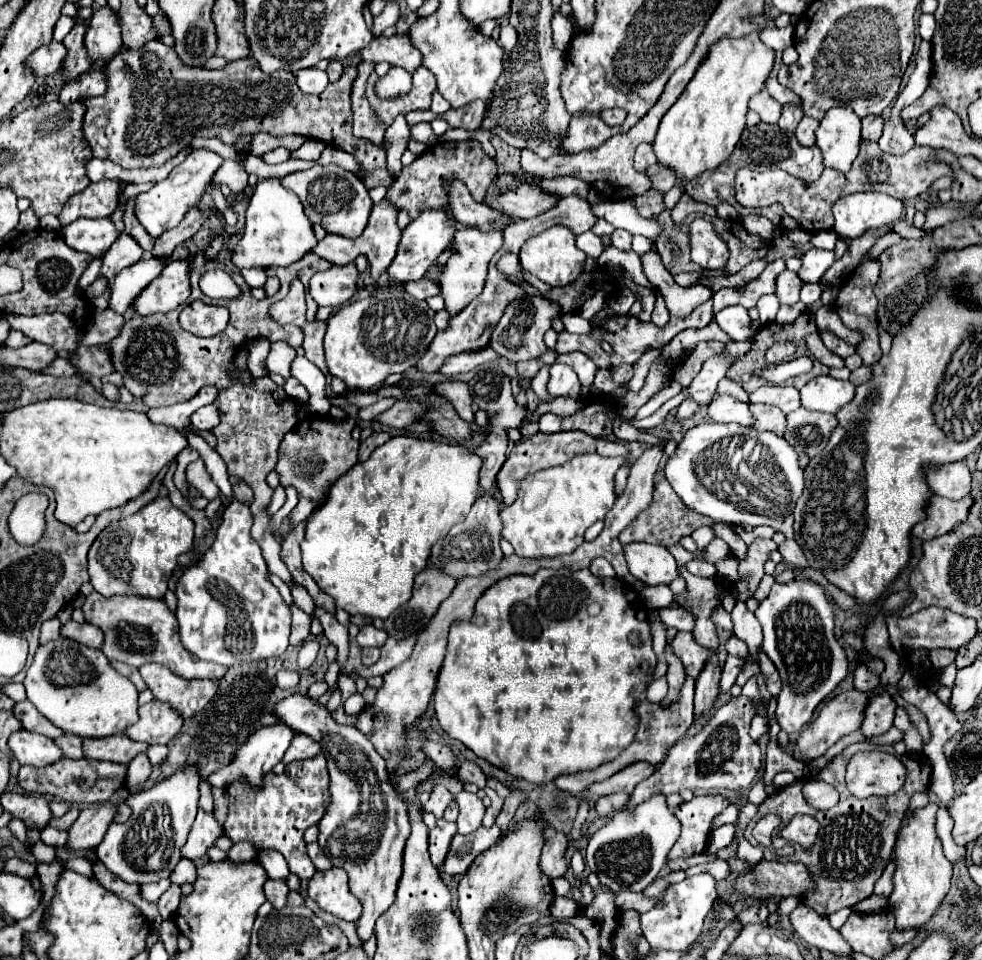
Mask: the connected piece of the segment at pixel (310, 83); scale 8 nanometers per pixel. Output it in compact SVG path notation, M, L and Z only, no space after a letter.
M309 67L309 69L301 69L295 73L297 75L297 85L303 93L323 93L325 87L329 85L327 73L319 71L317 67Z

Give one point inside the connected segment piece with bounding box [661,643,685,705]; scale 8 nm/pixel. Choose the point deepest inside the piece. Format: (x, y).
(676, 675)

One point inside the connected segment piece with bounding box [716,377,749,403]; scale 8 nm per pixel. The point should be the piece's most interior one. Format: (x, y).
(726, 387)

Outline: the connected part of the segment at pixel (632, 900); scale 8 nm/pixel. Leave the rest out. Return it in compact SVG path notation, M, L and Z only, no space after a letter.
M613 891L613 894L616 897L615 904L619 910L635 909L641 914L651 910L662 898L662 896L646 897L642 892L632 891Z

